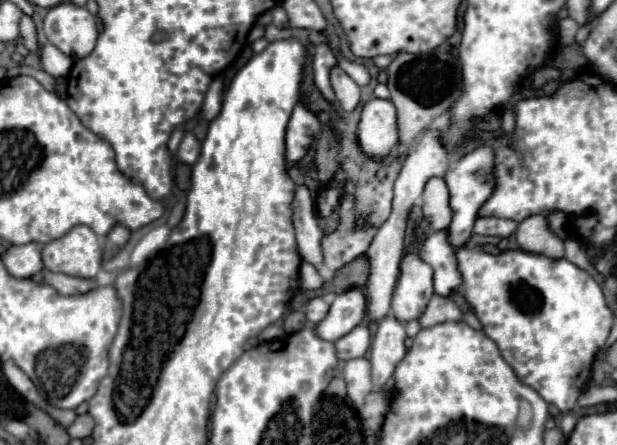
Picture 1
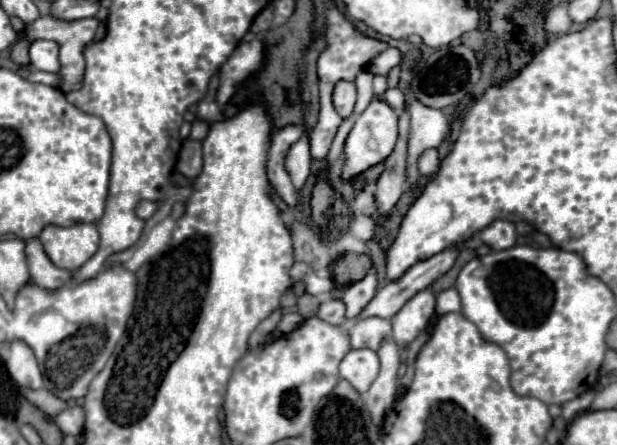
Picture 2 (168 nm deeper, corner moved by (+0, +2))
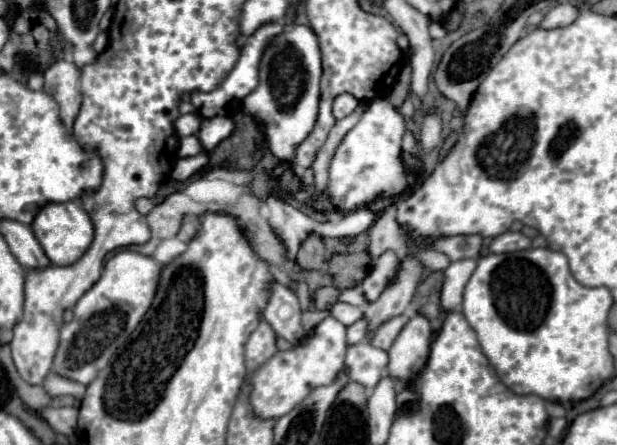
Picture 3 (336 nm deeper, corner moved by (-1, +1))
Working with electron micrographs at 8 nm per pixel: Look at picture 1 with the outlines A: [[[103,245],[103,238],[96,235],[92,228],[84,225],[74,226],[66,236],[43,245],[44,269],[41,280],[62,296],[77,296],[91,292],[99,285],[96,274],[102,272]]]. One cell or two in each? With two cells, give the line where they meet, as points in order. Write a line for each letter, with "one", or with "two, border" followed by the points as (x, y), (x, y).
A: two, border (44, 269), (80, 278), (95, 279)

